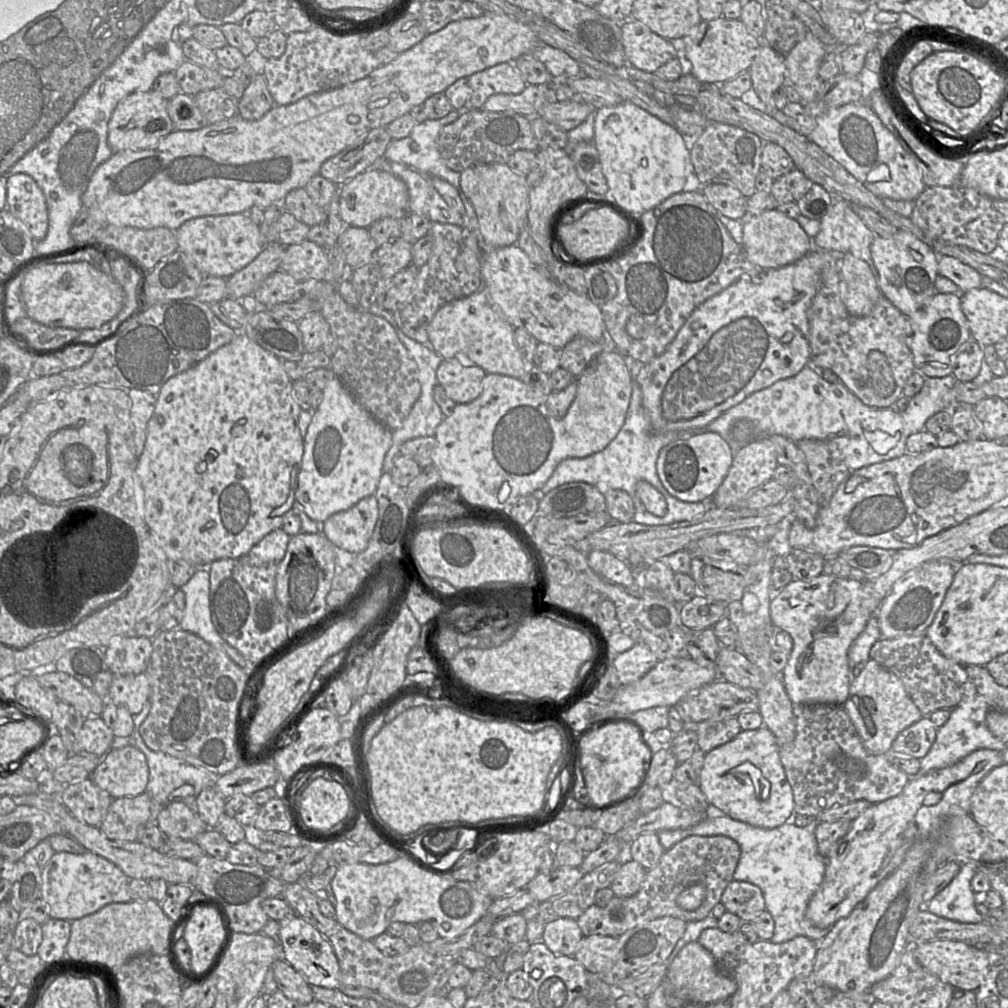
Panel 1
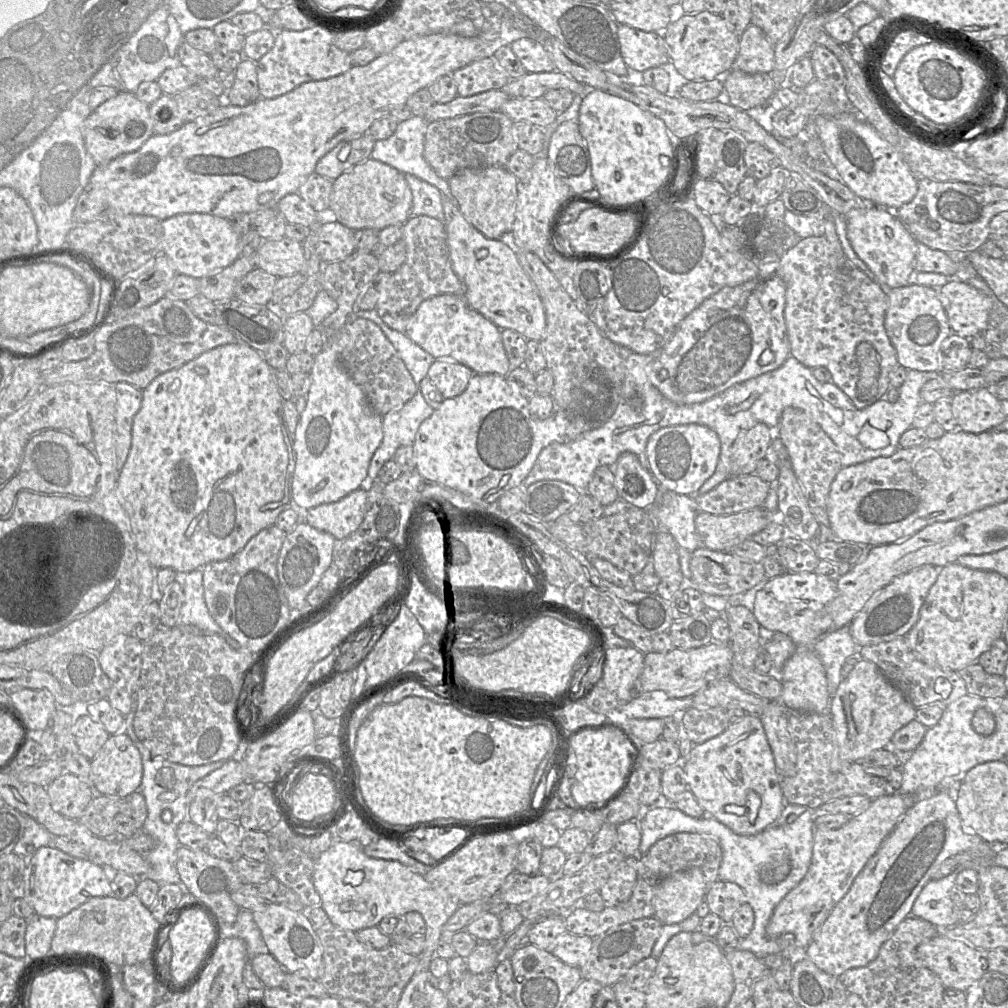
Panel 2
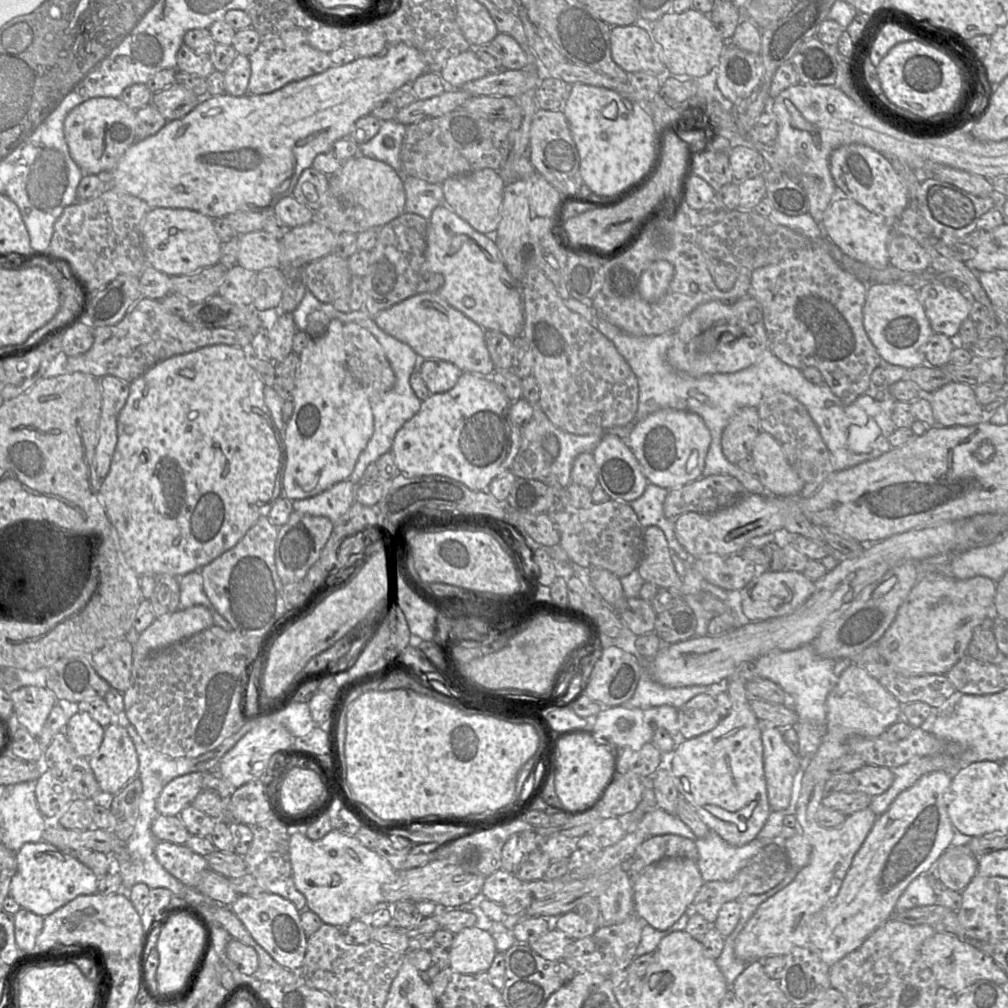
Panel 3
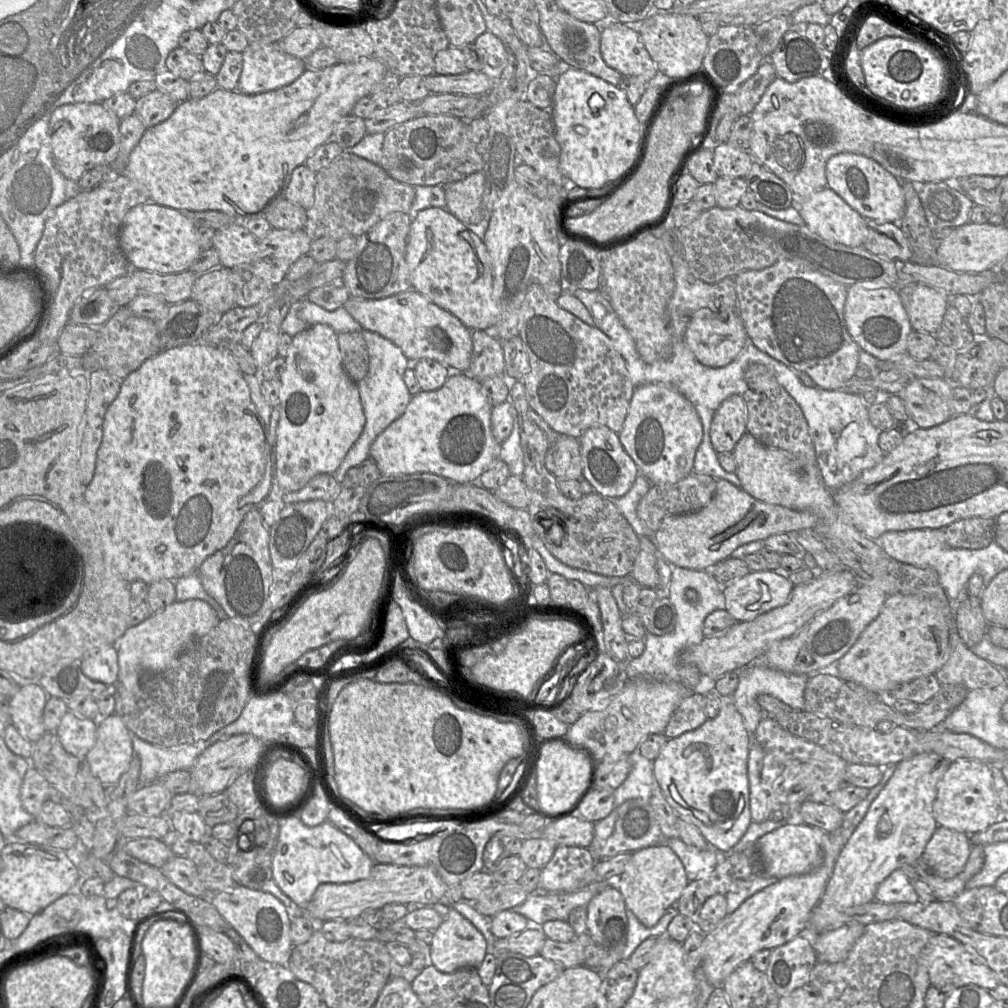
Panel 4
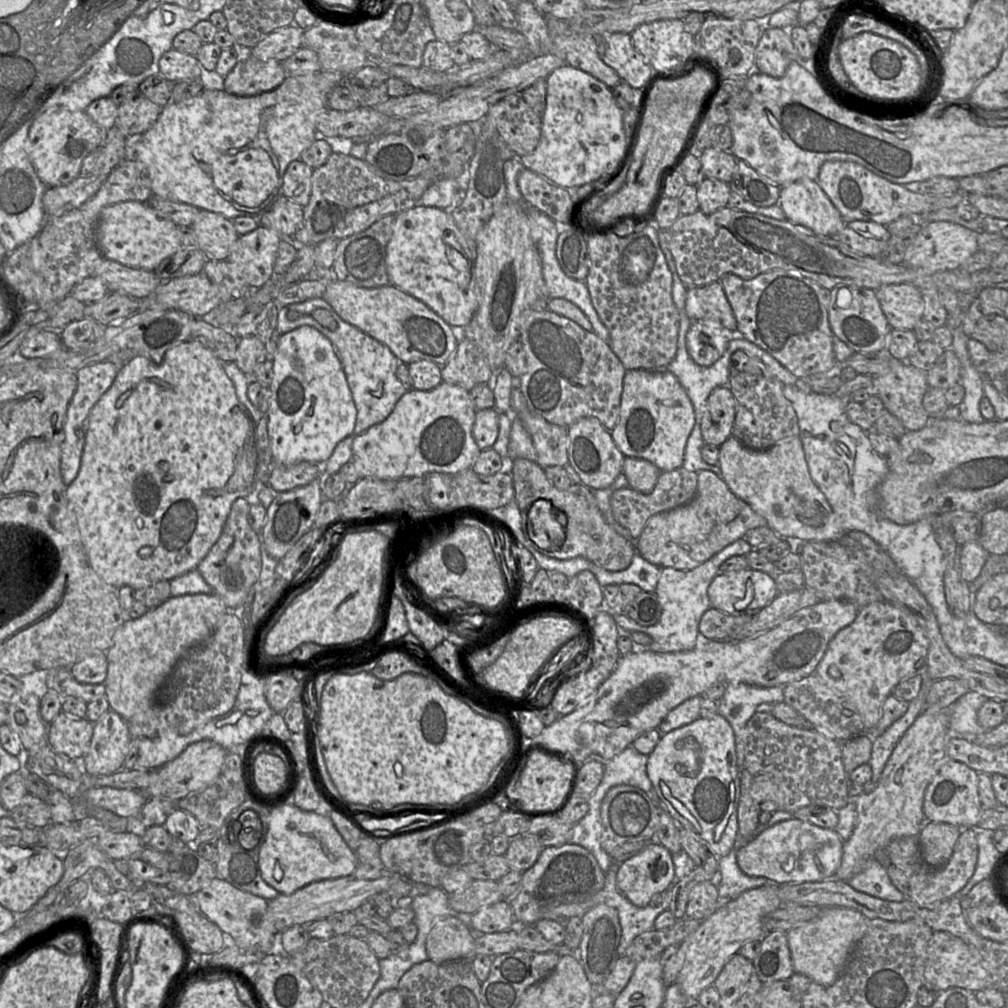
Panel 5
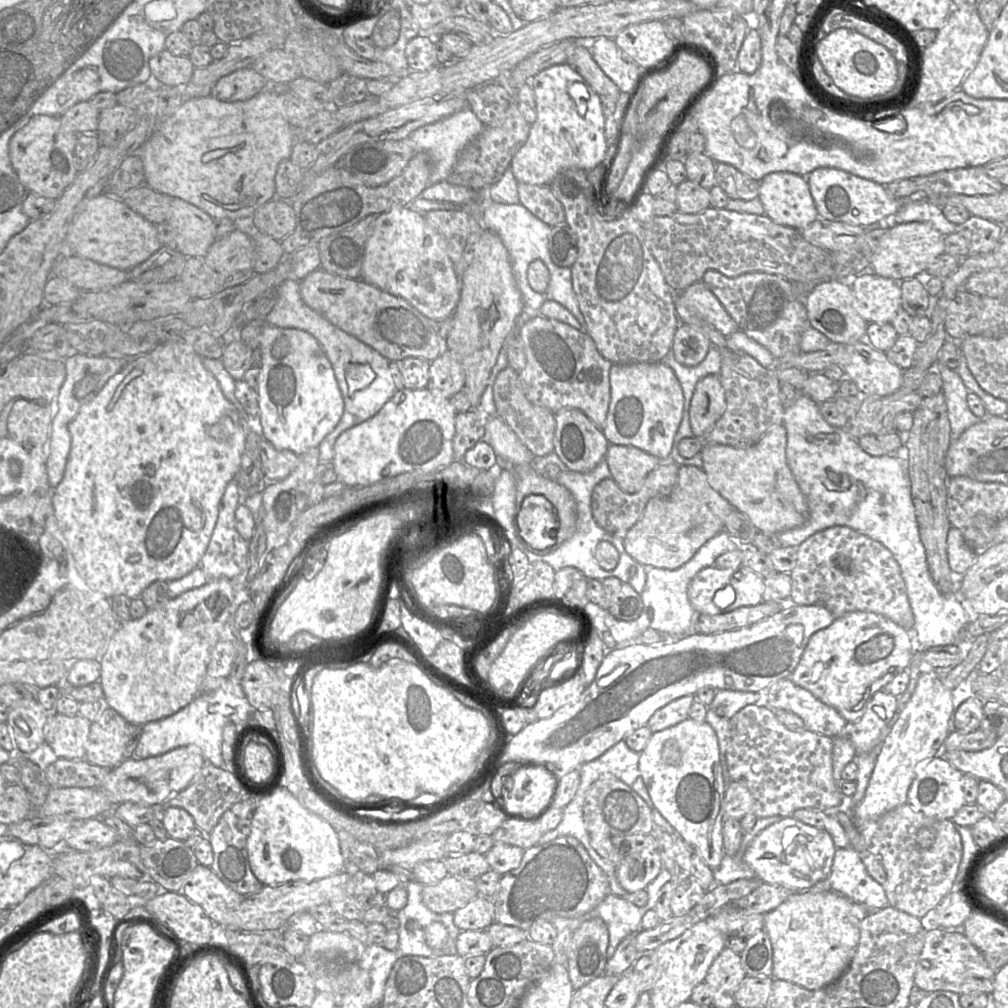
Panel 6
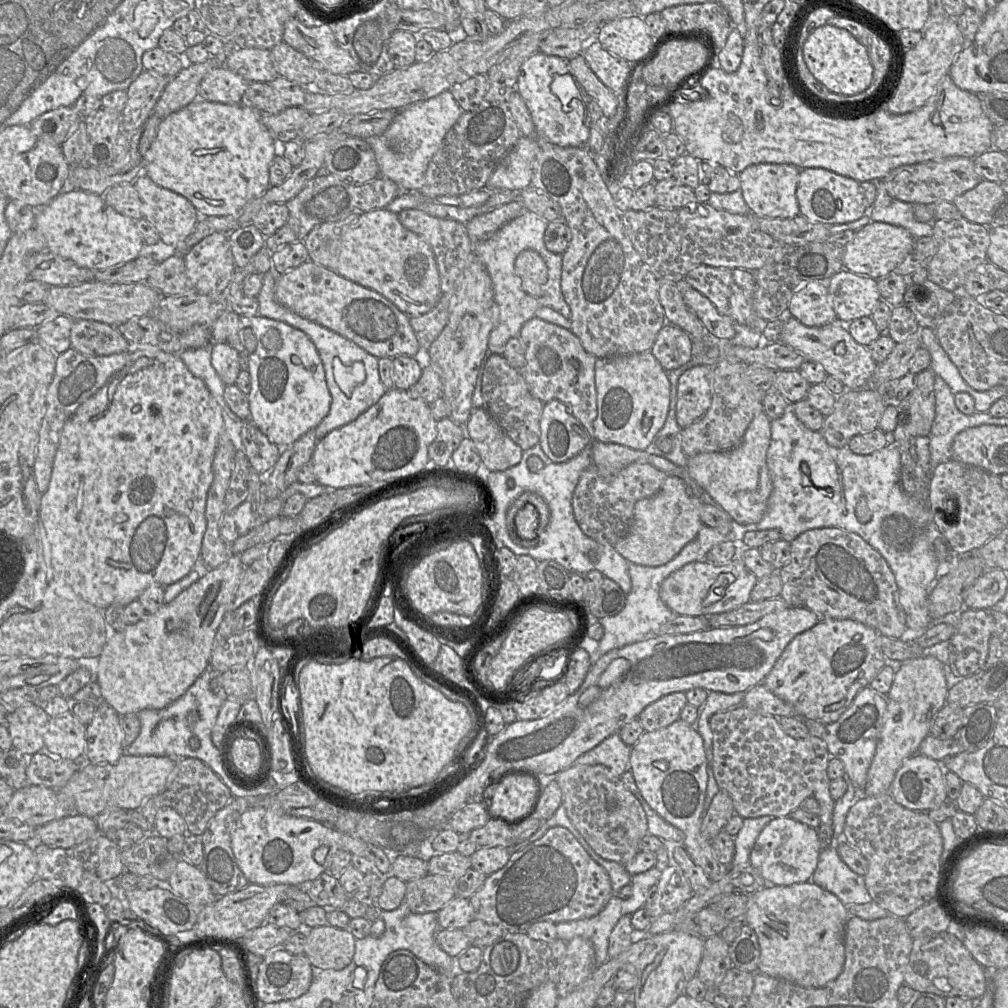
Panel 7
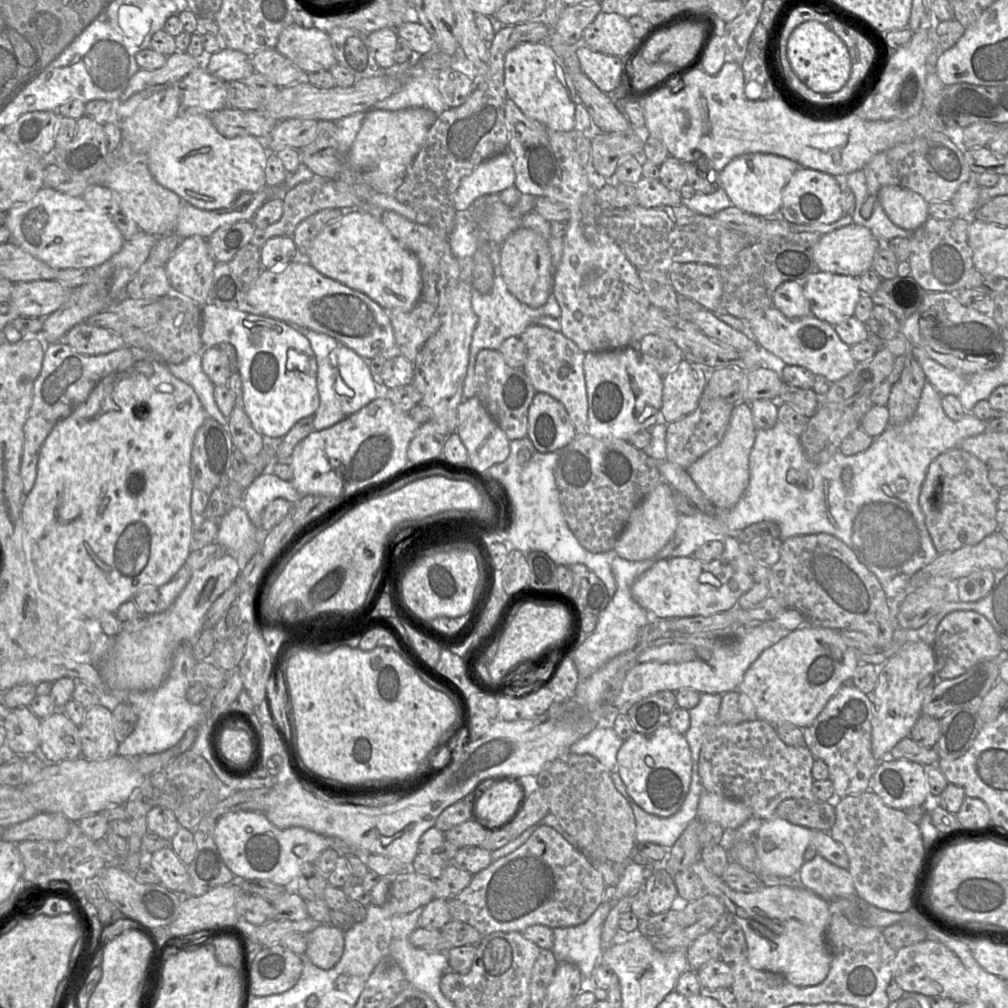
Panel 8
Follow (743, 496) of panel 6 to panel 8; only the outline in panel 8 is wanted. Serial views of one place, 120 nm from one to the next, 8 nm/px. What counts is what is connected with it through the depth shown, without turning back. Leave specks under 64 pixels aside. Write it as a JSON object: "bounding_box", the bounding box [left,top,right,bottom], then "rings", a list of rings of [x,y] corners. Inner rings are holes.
{"bounding_box":[687,404,756,510],"rings":[[[737,404],[732,410],[728,428],[721,441],[687,468],[698,488],[718,510],[733,508],[743,496],[749,484],[749,455],[756,434],[750,404]]]}

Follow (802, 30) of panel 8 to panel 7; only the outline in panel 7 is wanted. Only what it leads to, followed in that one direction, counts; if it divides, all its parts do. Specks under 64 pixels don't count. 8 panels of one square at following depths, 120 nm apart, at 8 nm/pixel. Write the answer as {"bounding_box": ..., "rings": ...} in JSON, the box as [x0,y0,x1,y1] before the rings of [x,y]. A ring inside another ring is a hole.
{"bounding_box":[802,24,873,95],"rings":[[[827,24],[816,29],[810,28],[808,34],[802,46],[803,58],[808,74],[821,90],[835,95],[851,95],[869,88],[873,79],[873,66],[866,48],[854,36],[845,29]]]}

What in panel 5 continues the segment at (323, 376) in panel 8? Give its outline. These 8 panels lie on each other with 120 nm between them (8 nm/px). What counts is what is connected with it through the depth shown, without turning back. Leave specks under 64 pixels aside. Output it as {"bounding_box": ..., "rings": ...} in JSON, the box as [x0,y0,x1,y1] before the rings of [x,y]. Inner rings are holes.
{"bounding_box":[277,298,407,474],"rings":[[[323,298],[293,303],[279,311],[277,317],[278,334],[290,332],[301,326],[311,326],[331,341],[343,367],[357,409],[352,434],[341,440],[329,459],[321,464],[323,472],[334,474],[344,464],[352,460],[352,443],[356,436],[369,427],[383,422],[407,390],[396,376],[396,369],[400,361],[391,350],[355,326],[345,322]]]}

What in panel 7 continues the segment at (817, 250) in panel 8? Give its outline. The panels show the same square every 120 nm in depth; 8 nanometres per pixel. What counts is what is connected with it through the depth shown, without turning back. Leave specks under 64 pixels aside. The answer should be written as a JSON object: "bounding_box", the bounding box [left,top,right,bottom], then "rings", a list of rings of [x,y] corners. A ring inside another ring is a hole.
{"bounding_box":[843,222,915,280],"rings":[[[871,222],[854,231],[853,238],[847,244],[843,255],[844,269],[876,280],[881,279],[892,273],[907,257],[914,243],[915,237],[903,227]]]}

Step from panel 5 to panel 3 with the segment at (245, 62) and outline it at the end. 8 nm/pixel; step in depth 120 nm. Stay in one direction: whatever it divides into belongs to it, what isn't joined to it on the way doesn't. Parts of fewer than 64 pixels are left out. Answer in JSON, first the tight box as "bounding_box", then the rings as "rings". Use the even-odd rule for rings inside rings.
{"bounding_box":[248,28,333,94],"rings":[[[293,28],[279,34],[262,37],[257,49],[248,56],[251,65],[249,94],[271,93],[291,82],[322,73],[333,66],[329,53],[319,51],[308,43],[308,31]]]}

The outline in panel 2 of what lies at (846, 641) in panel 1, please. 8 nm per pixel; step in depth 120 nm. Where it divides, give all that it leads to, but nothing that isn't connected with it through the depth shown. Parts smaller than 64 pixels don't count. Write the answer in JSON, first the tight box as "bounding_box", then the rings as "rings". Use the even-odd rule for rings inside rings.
{"bounding_box":[751,572,837,713],"rings":[[[787,572],[766,579],[755,588],[751,612],[765,631],[787,635],[795,644],[795,651],[777,673],[781,684],[781,703],[790,713],[829,712],[832,695],[828,690],[824,667],[813,651],[814,643],[830,631],[830,615],[826,606],[836,597],[837,583],[813,572]]]}

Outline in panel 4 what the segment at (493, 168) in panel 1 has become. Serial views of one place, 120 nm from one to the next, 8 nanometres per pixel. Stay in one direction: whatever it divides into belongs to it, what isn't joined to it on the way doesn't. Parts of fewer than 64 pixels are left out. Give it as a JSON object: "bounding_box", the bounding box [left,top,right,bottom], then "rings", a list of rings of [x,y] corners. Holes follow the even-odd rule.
{"bounding_box":[443,172,487,226],"rings":[[[482,172],[443,187],[447,209],[454,217],[466,226],[486,225],[487,210],[482,203],[485,177]]]}

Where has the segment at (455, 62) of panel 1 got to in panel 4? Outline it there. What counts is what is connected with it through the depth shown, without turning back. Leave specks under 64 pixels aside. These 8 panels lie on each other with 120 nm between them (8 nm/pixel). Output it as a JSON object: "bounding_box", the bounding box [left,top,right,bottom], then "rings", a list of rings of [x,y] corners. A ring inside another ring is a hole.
{"bounding_box":[122,57,386,221],"rings":[[[374,57],[361,58],[355,62],[339,62],[322,70],[306,69],[305,72],[291,84],[282,88],[260,94],[243,94],[227,91],[217,87],[203,98],[188,99],[178,103],[178,106],[165,121],[147,128],[138,144],[130,153],[122,172],[128,176],[151,202],[180,211],[220,211],[227,213],[237,221],[262,216],[267,207],[277,198],[284,197],[293,170],[303,165],[306,159],[322,144],[330,141],[336,124],[341,118],[351,114],[354,104],[362,97],[368,96],[372,88],[382,80],[386,74],[386,67]]]}

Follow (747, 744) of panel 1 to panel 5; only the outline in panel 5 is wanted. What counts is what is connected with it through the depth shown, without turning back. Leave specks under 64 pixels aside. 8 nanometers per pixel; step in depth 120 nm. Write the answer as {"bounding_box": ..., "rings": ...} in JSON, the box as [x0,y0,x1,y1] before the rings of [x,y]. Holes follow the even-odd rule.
{"bounding_box":[646,713,741,858],"rings":[[[716,713],[712,717],[699,717],[690,724],[662,734],[648,755],[646,771],[659,799],[676,823],[697,835],[718,858],[727,855],[735,847],[738,839],[737,805],[741,794],[741,768],[738,766],[734,731],[722,715]]]}

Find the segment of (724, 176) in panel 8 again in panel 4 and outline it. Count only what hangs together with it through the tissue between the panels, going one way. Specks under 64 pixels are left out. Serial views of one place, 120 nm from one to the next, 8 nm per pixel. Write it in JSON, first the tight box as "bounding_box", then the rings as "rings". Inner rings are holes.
{"bounding_box":[796,187,868,247],"rings":[[[829,187],[800,201],[796,209],[805,221],[805,225],[824,239],[849,247],[863,247],[868,232],[867,220]]]}

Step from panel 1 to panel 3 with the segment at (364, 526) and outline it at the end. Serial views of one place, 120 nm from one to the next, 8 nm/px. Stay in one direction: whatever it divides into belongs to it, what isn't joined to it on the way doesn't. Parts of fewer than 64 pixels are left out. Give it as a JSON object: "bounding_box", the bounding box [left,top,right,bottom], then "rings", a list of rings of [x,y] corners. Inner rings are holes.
{"bounding_box":[292,479,355,521],"rings":[[[348,479],[338,482],[325,491],[300,500],[292,500],[293,511],[324,516],[336,521],[355,501],[355,484]]]}

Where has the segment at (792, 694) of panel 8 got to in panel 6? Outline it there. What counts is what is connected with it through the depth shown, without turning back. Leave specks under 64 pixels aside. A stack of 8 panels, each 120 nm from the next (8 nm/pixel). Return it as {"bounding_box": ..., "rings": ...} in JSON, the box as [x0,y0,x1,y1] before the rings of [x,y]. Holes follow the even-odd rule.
{"bounding_box":[788,612,915,722],"rings":[[[851,612],[835,619],[831,625],[810,637],[798,665],[788,678],[824,704],[836,709],[847,722],[854,722],[864,715],[876,692],[882,690],[896,675],[908,670],[914,652],[915,641],[912,632],[876,613]]]}

